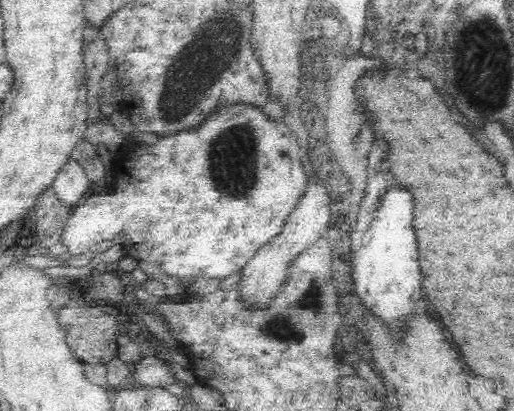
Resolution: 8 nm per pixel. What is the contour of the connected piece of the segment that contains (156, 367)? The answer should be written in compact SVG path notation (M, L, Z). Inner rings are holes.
M154 356L142 357L133 365L130 383L136 386L166 387L176 381L167 365Z

